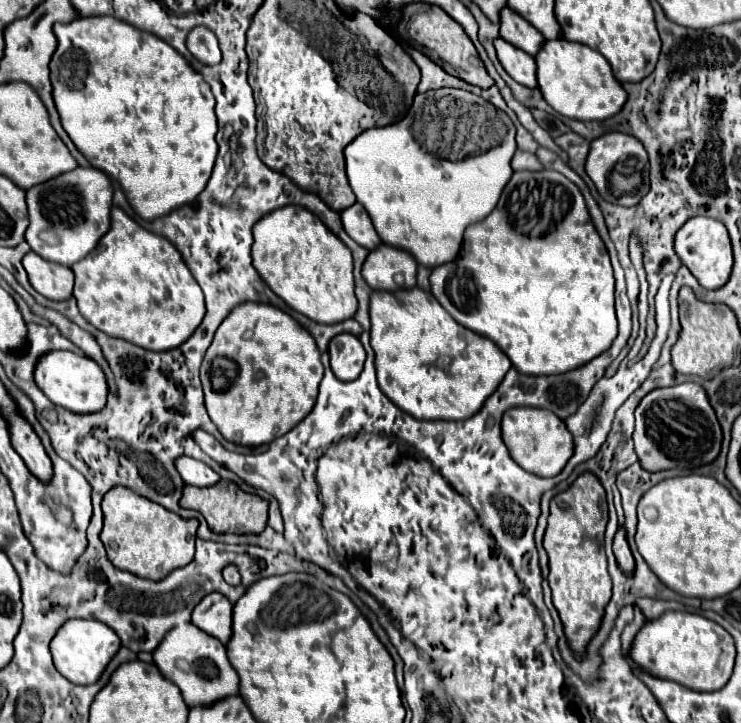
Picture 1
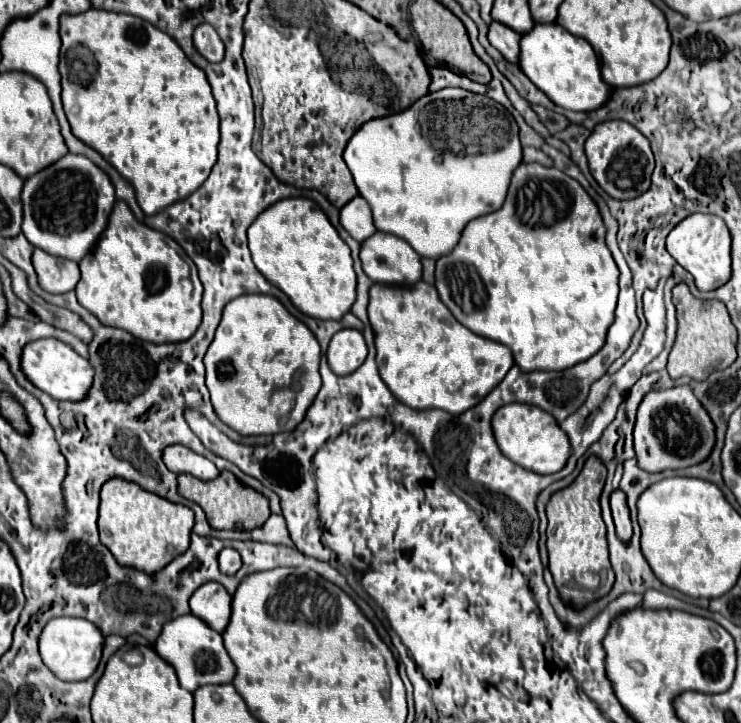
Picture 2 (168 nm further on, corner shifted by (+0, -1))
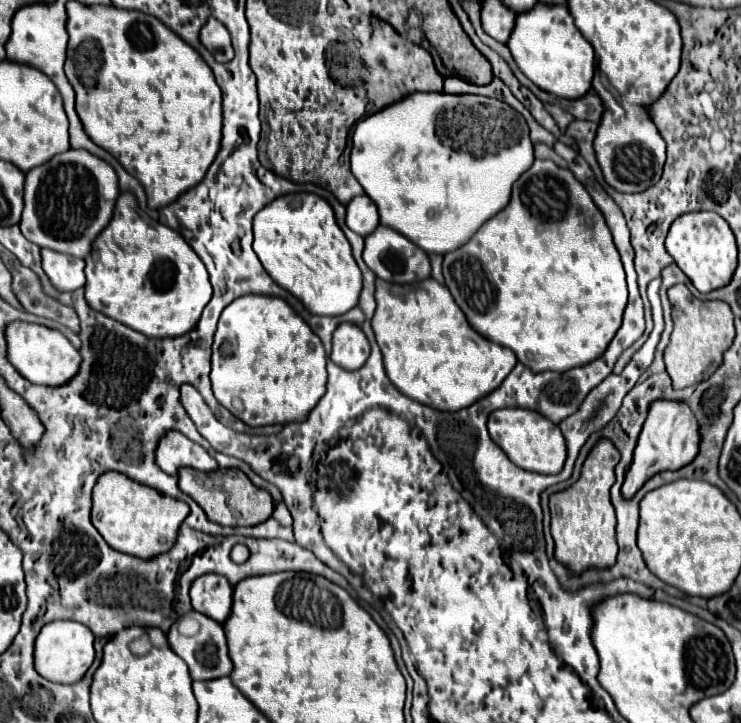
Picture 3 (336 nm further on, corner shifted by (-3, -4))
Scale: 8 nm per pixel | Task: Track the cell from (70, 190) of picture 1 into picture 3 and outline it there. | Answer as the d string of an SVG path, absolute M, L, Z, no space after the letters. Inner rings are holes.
M69 149L25 175L21 233L39 247L85 259L95 237L111 221L117 197L119 185L113 167L85 149Z

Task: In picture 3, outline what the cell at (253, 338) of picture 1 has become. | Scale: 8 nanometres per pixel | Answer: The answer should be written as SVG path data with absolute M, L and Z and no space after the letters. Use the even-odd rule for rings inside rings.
M243 295L227 305L219 317L211 355L213 393L249 427L299 423L325 395L325 361L321 339L283 299Z

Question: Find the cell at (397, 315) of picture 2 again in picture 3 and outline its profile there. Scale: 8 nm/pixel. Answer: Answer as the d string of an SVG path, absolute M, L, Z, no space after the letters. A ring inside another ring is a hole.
M431 277L411 285L395 285L377 279L375 299L377 309L371 319L371 325L383 353L387 377L405 397L415 399L421 405L439 411L465 409L489 395L493 389L497 389L503 383L503 379L511 373L511 369L517 365L517 357L511 349L491 343L485 337L481 337L475 329L471 329L463 311L455 305L449 289L445 285L439 285Z

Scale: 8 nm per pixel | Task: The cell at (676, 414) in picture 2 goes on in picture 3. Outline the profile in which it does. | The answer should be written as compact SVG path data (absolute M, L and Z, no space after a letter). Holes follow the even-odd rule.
M657 399L651 403L643 431L639 435L633 463L629 473L625 475L625 483L621 487L623 497L633 497L639 487L653 477L655 473L661 471L677 471L685 465L689 465L697 453L699 453L699 423L695 421L695 415L691 413L691 407L683 401L667 401L667 399Z

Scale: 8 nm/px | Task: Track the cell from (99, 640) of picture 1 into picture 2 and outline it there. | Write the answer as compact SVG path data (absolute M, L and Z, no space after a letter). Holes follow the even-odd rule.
M60 616L60 618L52 618L44 626L40 634L40 656L42 656L44 666L54 676L66 682L78 682L94 674L102 656L102 644L104 644L104 636L92 622L82 620L82 618Z

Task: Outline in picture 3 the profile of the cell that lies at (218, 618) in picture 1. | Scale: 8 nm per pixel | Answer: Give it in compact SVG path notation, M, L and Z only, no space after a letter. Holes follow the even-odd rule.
M201 575L191 585L191 605L195 611L219 621L221 625L231 615L233 587L223 575Z

